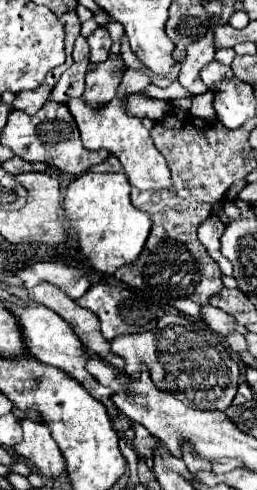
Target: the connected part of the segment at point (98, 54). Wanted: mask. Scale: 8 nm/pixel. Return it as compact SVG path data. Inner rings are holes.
M98 27L98 29L88 37L88 43L90 43L90 61L92 61L92 63L102 63L102 61L108 59L112 39L110 39L110 33L108 33L104 27Z

